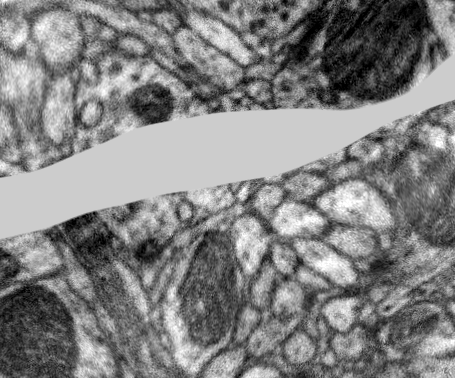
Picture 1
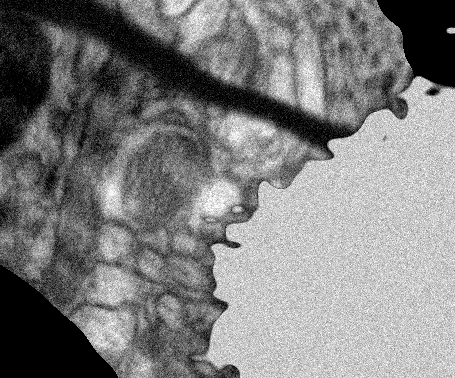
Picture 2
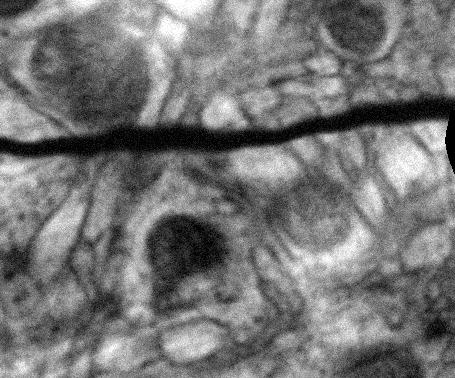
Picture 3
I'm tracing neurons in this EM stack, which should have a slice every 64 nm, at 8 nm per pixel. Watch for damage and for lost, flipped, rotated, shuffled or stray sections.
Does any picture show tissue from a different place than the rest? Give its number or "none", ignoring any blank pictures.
none

